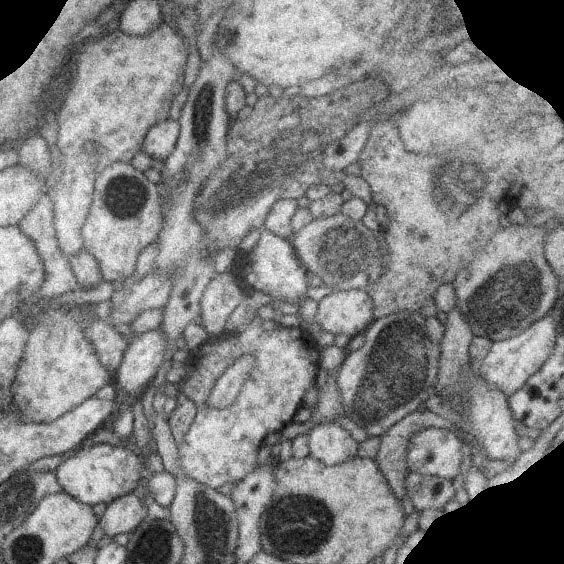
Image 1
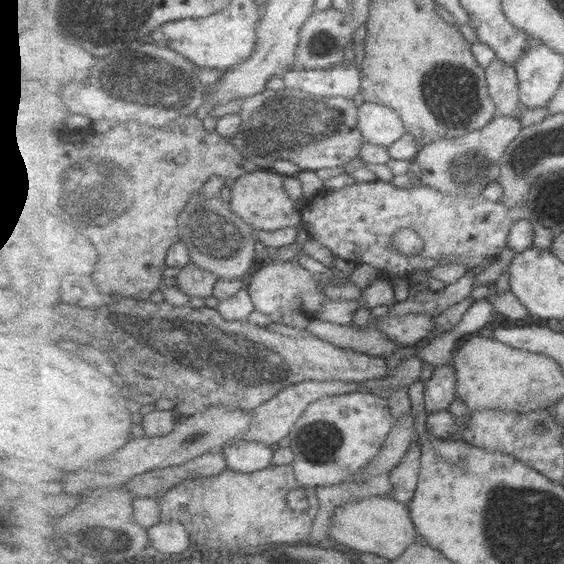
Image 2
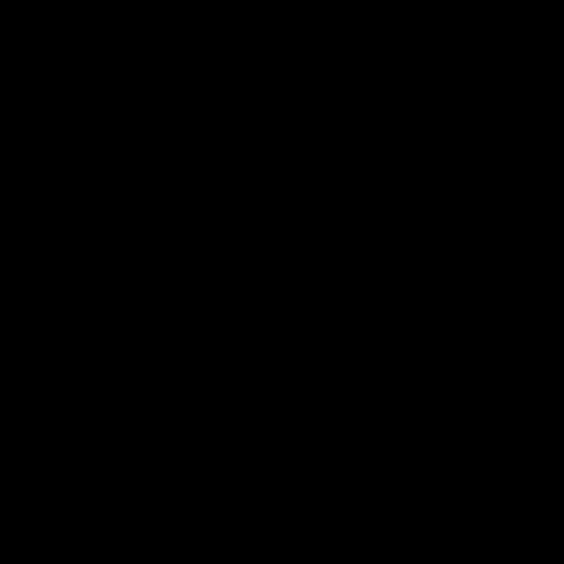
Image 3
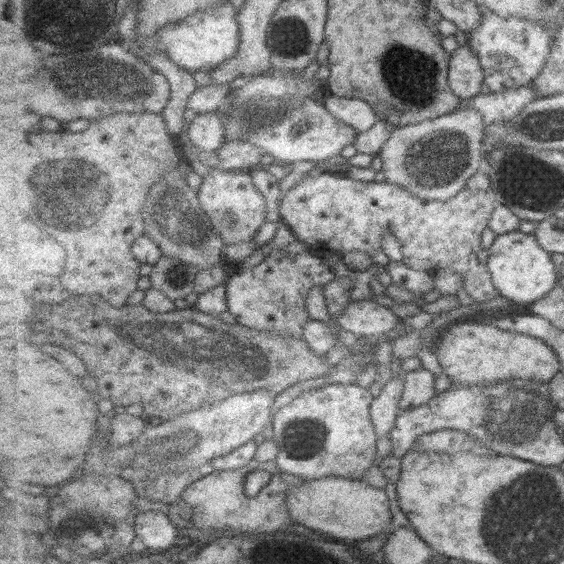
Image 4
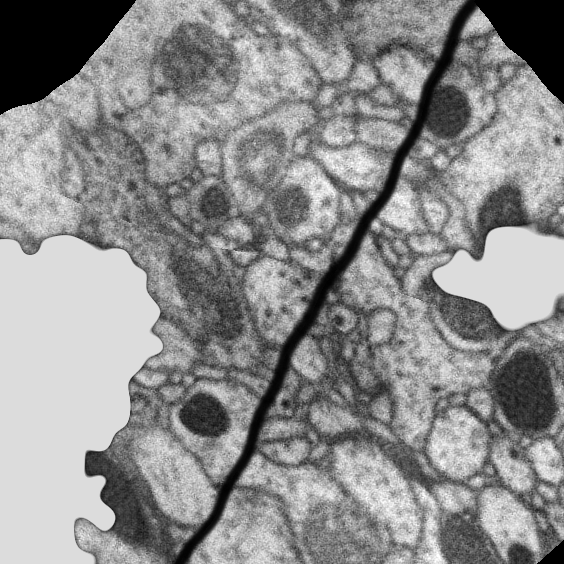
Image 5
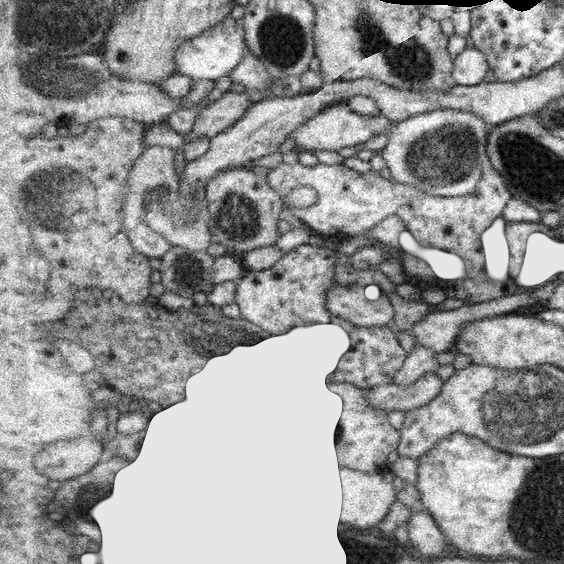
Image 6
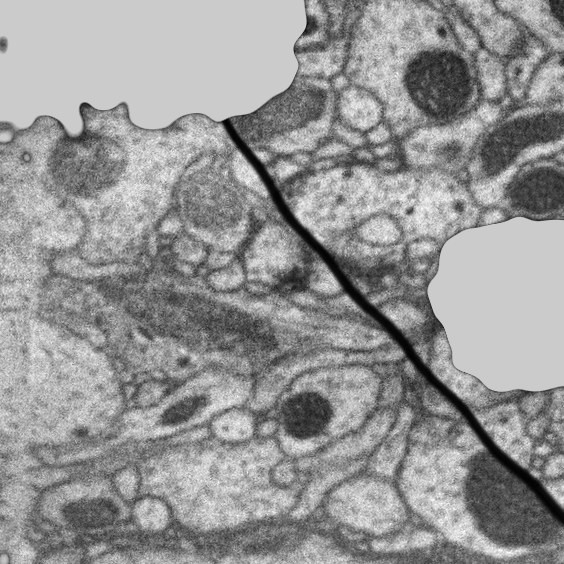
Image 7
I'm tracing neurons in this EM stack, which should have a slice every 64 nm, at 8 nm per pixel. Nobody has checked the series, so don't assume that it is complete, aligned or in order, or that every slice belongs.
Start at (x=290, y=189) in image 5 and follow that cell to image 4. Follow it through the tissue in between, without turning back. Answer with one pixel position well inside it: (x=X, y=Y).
(x=238, y=212)

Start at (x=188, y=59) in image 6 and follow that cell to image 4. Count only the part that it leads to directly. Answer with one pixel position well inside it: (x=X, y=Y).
(x=200, y=43)

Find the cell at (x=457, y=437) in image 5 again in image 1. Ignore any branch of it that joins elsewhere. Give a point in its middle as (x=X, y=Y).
(x=95, y=475)

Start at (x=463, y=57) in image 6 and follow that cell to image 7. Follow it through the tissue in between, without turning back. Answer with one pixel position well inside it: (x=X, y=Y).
(x=493, y=74)

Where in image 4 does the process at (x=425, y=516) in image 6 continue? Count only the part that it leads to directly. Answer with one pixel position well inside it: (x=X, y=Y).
(x=406, y=551)

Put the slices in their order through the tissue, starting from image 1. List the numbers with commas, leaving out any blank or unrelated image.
1, 7, 2, 4, 5, 6

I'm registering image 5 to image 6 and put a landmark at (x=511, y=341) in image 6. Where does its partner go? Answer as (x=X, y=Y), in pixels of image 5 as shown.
(x=382, y=485)

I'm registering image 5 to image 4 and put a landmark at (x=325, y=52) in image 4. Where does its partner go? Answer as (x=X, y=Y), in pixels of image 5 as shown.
(x=459, y=150)

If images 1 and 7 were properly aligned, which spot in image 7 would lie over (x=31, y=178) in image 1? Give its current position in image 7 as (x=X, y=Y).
(x=344, y=503)

